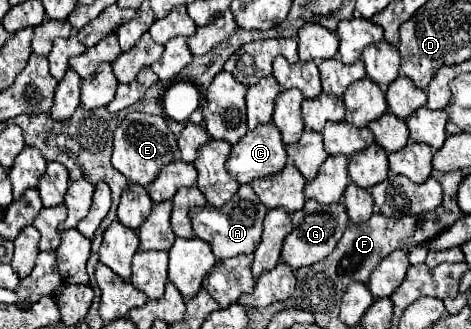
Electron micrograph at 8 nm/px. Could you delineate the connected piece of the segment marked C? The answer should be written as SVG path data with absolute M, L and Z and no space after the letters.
M259 124L231 148L227 170L239 184L247 184L283 170L285 160L285 146L275 124Z

